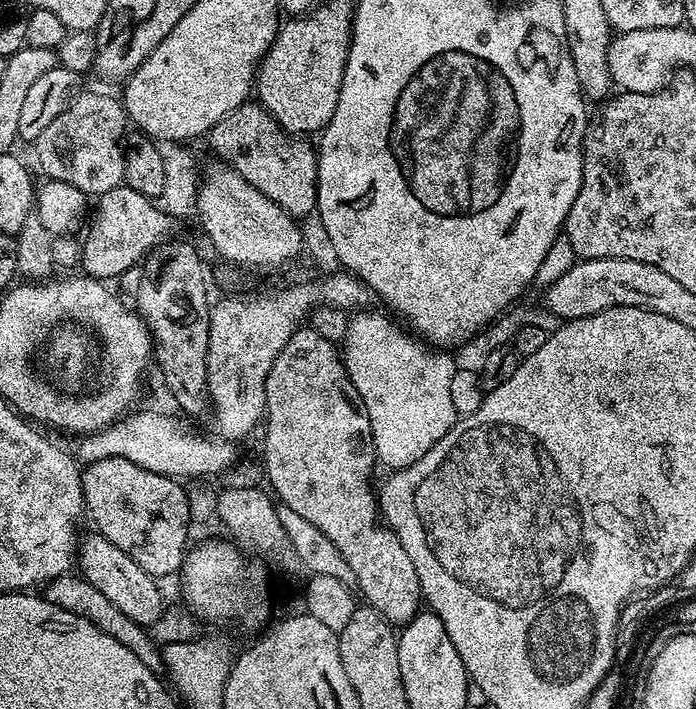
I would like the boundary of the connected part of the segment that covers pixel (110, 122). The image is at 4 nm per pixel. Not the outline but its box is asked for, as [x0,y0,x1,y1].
[34,91,126,198]

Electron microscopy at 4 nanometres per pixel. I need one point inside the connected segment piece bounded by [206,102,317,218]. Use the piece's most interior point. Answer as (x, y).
(282, 165)

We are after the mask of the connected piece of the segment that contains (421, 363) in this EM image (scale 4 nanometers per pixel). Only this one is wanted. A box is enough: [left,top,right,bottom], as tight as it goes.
[342,310,458,470]

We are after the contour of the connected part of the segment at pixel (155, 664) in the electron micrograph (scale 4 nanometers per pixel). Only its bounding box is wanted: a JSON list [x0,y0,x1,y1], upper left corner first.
[42,574,164,673]

